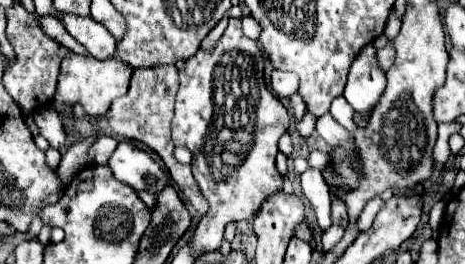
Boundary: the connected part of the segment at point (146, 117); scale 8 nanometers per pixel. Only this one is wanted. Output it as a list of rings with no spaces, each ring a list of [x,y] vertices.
[[[162,66],[162,68],[138,68],[132,72],[132,80],[130,80],[130,90],[126,96],[120,96],[112,102],[106,120],[112,128],[112,134],[120,140],[136,140],[142,142],[146,146],[150,146],[150,150],[154,150],[166,164],[172,180],[180,186],[180,190],[184,192],[184,196],[190,200],[190,204],[196,208],[196,212],[200,216],[204,216],[208,212],[208,200],[202,196],[190,166],[180,164],[172,150],[172,138],[170,138],[170,122],[174,116],[174,96],[178,90],[178,70],[174,66]]]

